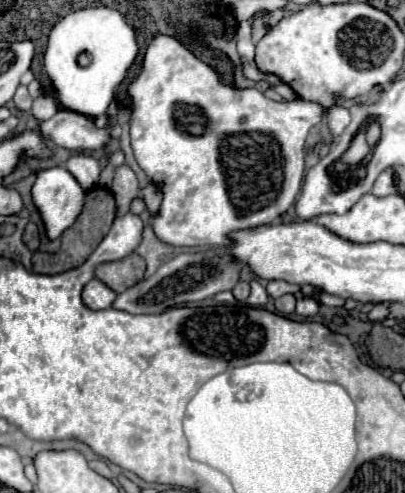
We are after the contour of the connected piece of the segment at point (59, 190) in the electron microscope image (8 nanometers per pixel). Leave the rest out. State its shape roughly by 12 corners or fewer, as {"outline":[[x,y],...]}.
{"outline":[[68,169],[38,173],[32,199],[56,239],[80,215],[84,189]]}

